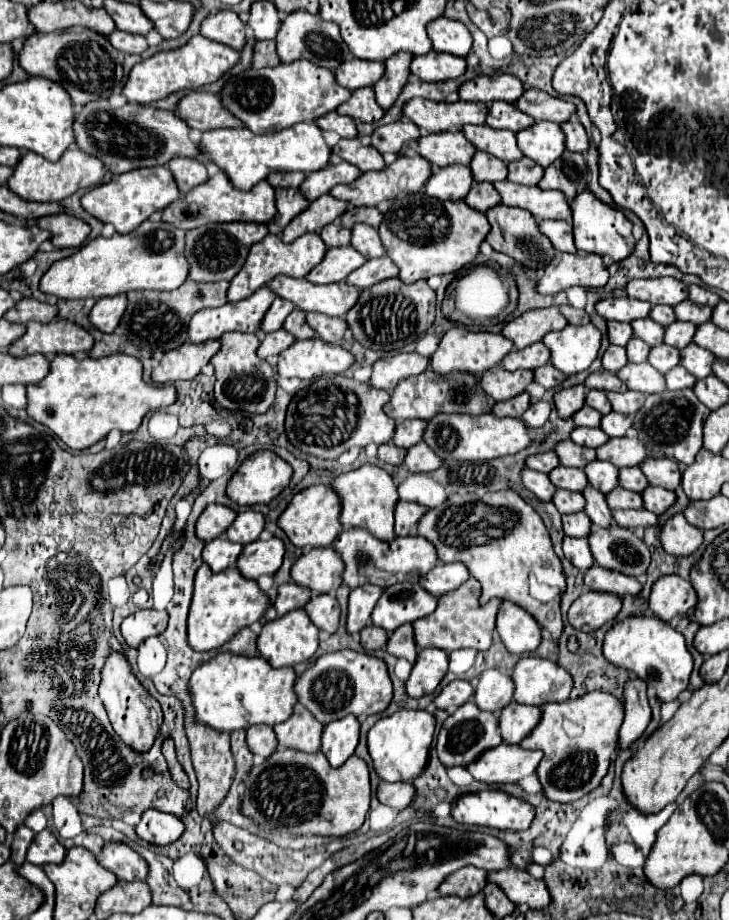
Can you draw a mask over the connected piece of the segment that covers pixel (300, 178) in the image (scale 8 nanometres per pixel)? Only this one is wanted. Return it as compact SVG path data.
M284 172L284 174L282 174L280 186L292 186L292 188L298 188L298 186L304 182L304 178L306 178L304 172Z

